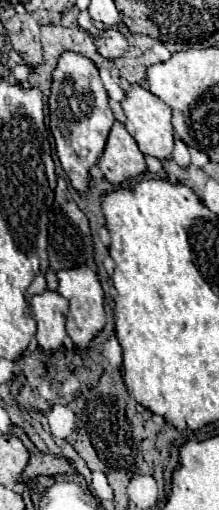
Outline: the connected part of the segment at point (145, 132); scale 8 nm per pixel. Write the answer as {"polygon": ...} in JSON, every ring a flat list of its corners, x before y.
{"polygon":[[132,83,122,99,122,109,126,113,126,129,136,139,144,155,154,155,158,159,168,159,174,149,174,127,170,123,170,107,144,89,138,83]]}

